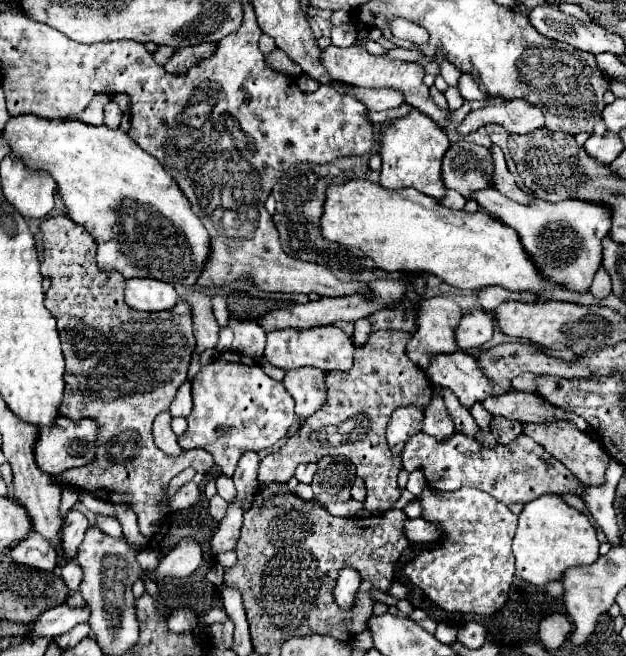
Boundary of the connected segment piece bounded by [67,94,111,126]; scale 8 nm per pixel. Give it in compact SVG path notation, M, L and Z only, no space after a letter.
M97 94L97 96L93 96L91 104L81 114L68 116L67 119L87 122L87 124L93 124L93 126L101 126L101 124L105 124L103 122L103 106L109 100L111 100L109 94Z

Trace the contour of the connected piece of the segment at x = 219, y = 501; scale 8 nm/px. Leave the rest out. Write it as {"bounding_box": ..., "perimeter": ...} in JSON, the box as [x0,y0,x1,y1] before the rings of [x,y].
{"bounding_box":[209,494,227,522],"perimeter":[[[215,494],[215,496],[209,500],[209,514],[213,516],[213,520],[221,522],[223,516],[225,516],[225,510],[227,510],[227,502],[225,502],[219,494]]]}

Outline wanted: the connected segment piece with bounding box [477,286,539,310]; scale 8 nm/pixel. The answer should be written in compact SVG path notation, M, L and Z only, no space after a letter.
M485 288L477 294L477 300L479 304L485 308L485 310L495 310L497 306L501 306L503 302L539 302L537 296L529 296L529 294L517 294L517 292L509 292L505 288Z

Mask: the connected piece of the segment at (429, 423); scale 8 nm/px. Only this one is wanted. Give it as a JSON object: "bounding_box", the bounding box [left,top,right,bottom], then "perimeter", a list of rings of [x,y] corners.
{"bounding_box":[423,398,455,440],"perimeter":[[[433,398],[433,402],[429,404],[429,410],[425,412],[425,424],[423,426],[425,426],[423,428],[425,434],[431,434],[439,440],[449,436],[455,430],[449,412],[445,408],[441,408],[441,412],[437,412],[437,398]]]}

